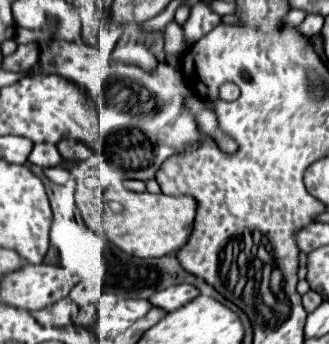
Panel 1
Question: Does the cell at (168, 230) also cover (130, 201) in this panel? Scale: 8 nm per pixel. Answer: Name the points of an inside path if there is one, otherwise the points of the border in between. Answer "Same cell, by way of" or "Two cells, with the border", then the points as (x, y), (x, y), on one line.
Same cell, by way of (151, 214)

